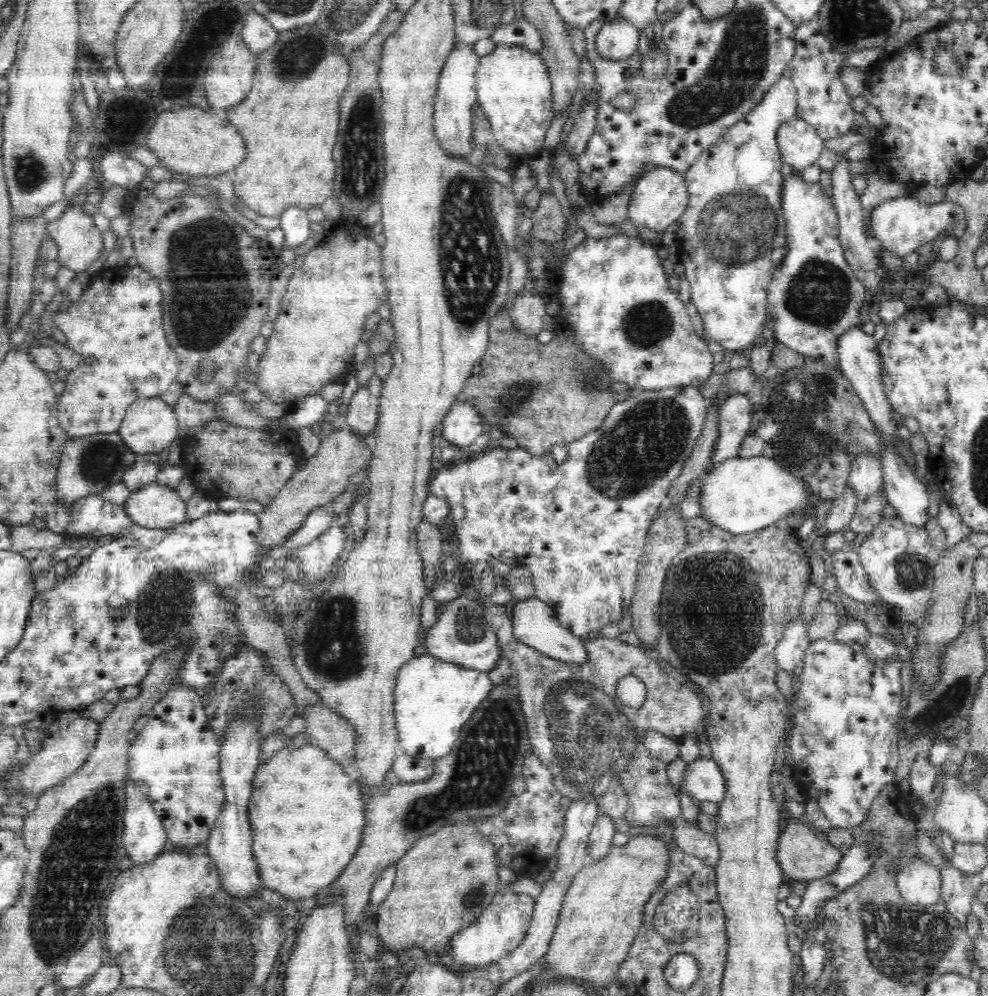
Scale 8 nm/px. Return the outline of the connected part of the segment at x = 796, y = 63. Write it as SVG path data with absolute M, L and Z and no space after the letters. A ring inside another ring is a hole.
M817 17L796 28L796 50L788 68L798 95L797 117L814 126L820 138L828 140L852 132L856 113L850 107L854 96L846 93L839 77L841 68L847 64L848 54L838 54L819 28Z

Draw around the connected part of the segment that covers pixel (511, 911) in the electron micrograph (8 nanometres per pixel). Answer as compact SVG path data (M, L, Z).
M501 887L489 908L482 912L476 923L460 930L450 940L452 960L457 970L474 970L476 966L488 966L498 958L512 952L528 932L536 899Z

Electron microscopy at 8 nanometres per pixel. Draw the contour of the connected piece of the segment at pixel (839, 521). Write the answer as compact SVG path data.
M848 485L845 492L833 501L833 505L828 510L826 518L824 518L822 531L820 531L822 535L836 531L846 531L856 512L858 503L859 500L856 498L854 489Z

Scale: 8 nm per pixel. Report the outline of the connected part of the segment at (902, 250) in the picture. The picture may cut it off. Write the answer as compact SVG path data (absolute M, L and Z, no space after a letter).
M913 196L894 197L877 204L871 210L870 229L874 233L878 246L884 247L894 255L904 257L918 250L926 242L942 234L946 235L950 228L960 220L965 220L965 210L955 202L944 199L928 204L918 201Z

